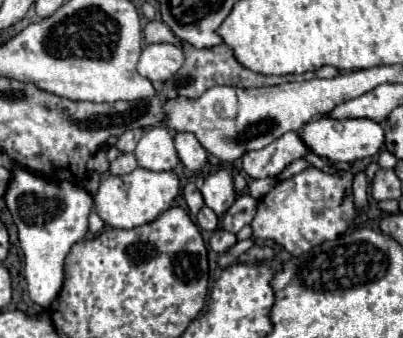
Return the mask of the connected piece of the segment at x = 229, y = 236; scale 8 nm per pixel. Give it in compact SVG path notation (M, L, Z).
M218 228L218 230L212 234L212 238L210 238L210 246L212 246L212 250L218 252L218 254L224 254L224 252L226 252L228 248L232 248L236 242L238 242L238 240L236 240L236 234L232 234L232 232L228 232L228 230L222 230L222 228Z

